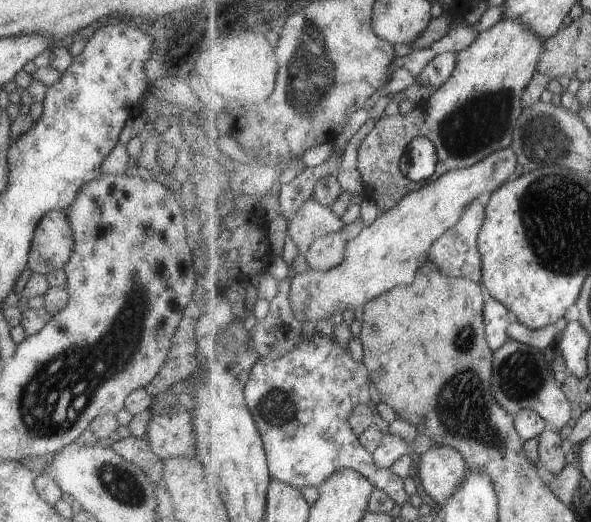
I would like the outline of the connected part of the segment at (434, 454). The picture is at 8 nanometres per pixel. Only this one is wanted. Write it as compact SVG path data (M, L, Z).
M437 445L419 455L422 486L432 500L443 506L465 482L466 459L459 450L448 445Z

